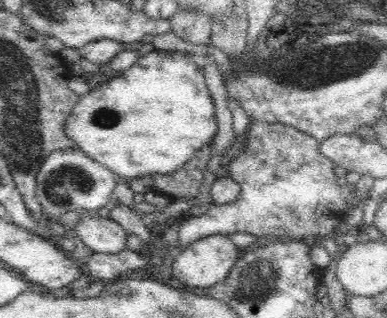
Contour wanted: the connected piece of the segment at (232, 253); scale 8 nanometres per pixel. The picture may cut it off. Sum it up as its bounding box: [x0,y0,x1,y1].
[172,234,239,290]

